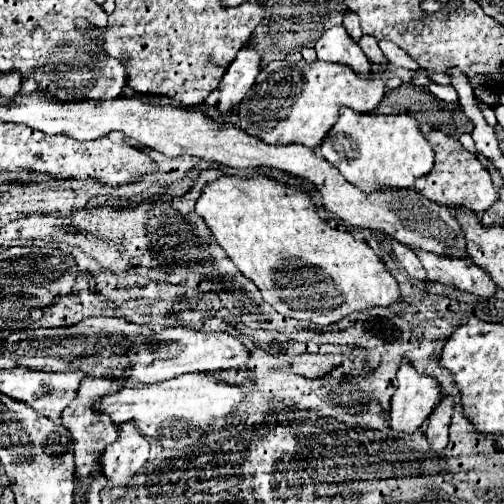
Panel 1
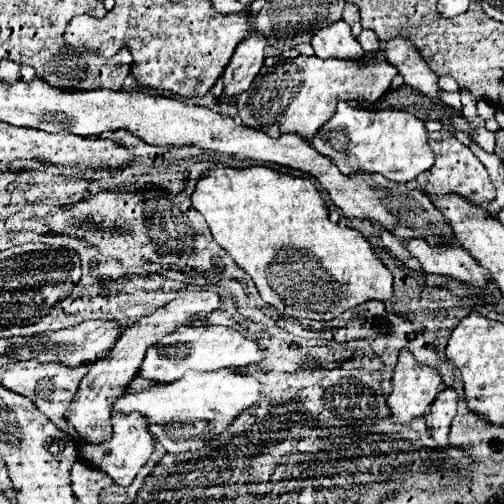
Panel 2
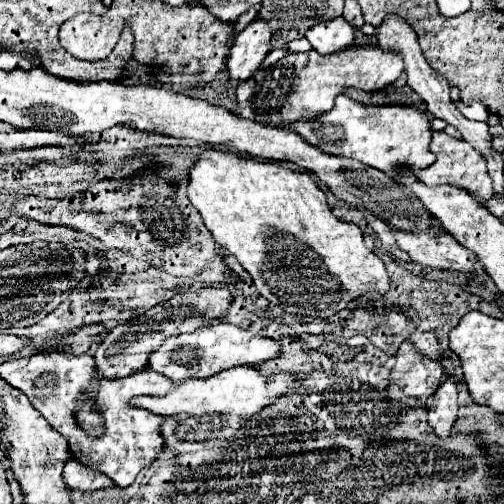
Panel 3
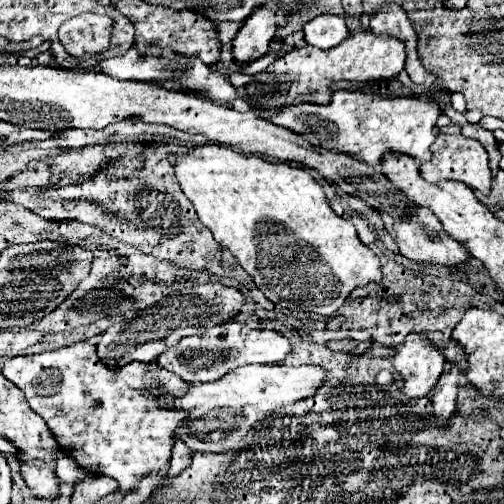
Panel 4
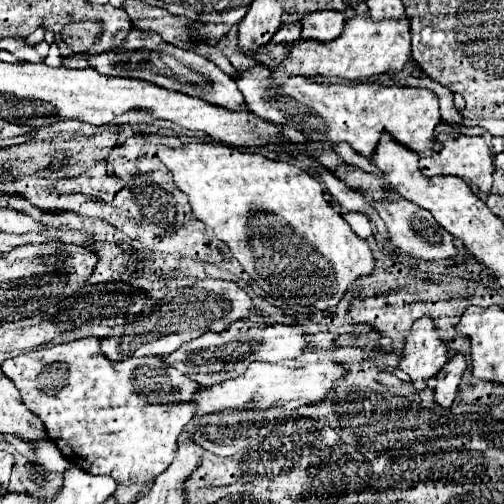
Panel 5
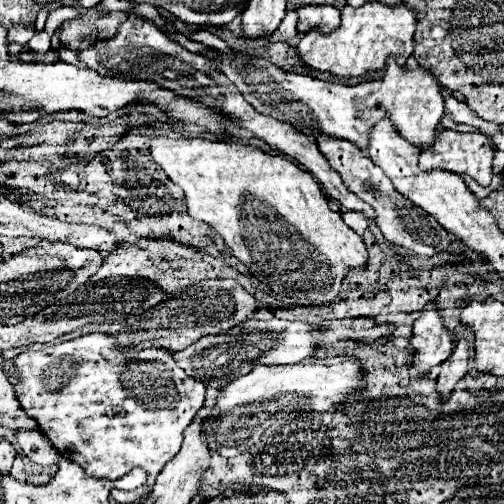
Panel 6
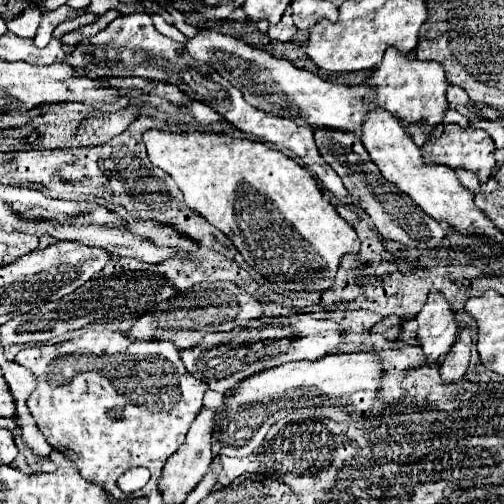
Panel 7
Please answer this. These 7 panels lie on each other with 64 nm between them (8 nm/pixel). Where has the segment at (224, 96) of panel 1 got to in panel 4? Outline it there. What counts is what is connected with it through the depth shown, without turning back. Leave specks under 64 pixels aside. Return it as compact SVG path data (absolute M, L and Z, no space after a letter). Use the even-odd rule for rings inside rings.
M264 6L256 8L254 14L246 18L244 26L240 28L240 32L232 42L234 62L238 66L244 66L252 60L262 58L268 52L268 44L274 38L274 32L276 32L276 14Z

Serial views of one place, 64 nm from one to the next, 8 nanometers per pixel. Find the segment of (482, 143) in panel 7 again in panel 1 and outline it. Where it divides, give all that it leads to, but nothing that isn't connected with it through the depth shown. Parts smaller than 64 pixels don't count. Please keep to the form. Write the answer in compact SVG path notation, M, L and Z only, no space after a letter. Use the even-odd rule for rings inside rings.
M432 130L428 134L428 142L436 154L436 162L428 176L422 176L420 180L416 180L414 190L424 198L428 198L430 202L436 202L446 208L468 208L474 214L486 212L498 200L498 194L492 186L492 178L488 170L480 164L480 160L474 154L470 154L460 144L460 140L446 136L440 130Z

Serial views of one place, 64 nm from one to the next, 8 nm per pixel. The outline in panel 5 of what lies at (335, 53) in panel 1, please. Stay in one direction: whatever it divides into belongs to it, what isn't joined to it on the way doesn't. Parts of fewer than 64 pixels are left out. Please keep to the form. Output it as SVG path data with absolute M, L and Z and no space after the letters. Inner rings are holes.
M314 12L302 18L302 40L316 42L332 42L342 34L344 14L342 12Z

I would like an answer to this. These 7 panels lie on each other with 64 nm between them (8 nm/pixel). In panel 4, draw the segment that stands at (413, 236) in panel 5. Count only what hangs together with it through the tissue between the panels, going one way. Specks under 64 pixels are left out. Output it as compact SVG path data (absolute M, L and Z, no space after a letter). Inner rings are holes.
M416 208L416 212L412 216L408 216L408 220L394 218L392 214L382 214L382 220L386 224L386 230L398 244L400 252L408 260L416 260L416 262L424 262L424 264L444 264L444 266L458 266L458 264L464 264L470 260L468 250L444 232L440 220L428 208Z

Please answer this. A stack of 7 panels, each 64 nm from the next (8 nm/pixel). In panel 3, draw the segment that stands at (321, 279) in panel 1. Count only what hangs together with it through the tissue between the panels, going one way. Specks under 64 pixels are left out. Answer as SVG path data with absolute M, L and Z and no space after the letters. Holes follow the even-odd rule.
M206 150L198 164L190 170L188 198L200 212L214 240L252 276L258 294L280 306L286 314L330 318L366 292L376 290L386 294L390 288L390 276L384 262L364 246L362 230L356 224L340 222L332 216L326 194L318 188L310 174L292 172L290 168L274 162L242 160L228 152Z

